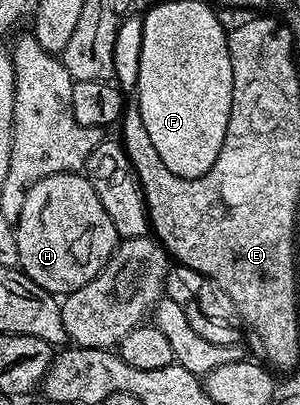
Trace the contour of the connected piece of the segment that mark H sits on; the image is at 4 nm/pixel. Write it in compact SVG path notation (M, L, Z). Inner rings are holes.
M82 172L53 174L38 181L28 192L16 223L18 266L22 273L40 284L40 288L55 296L65 296L84 288L84 284L95 278L114 255L119 241L112 220L108 220L108 212L104 212L104 204L100 204L100 196L96 196L96 188L92 188Z

